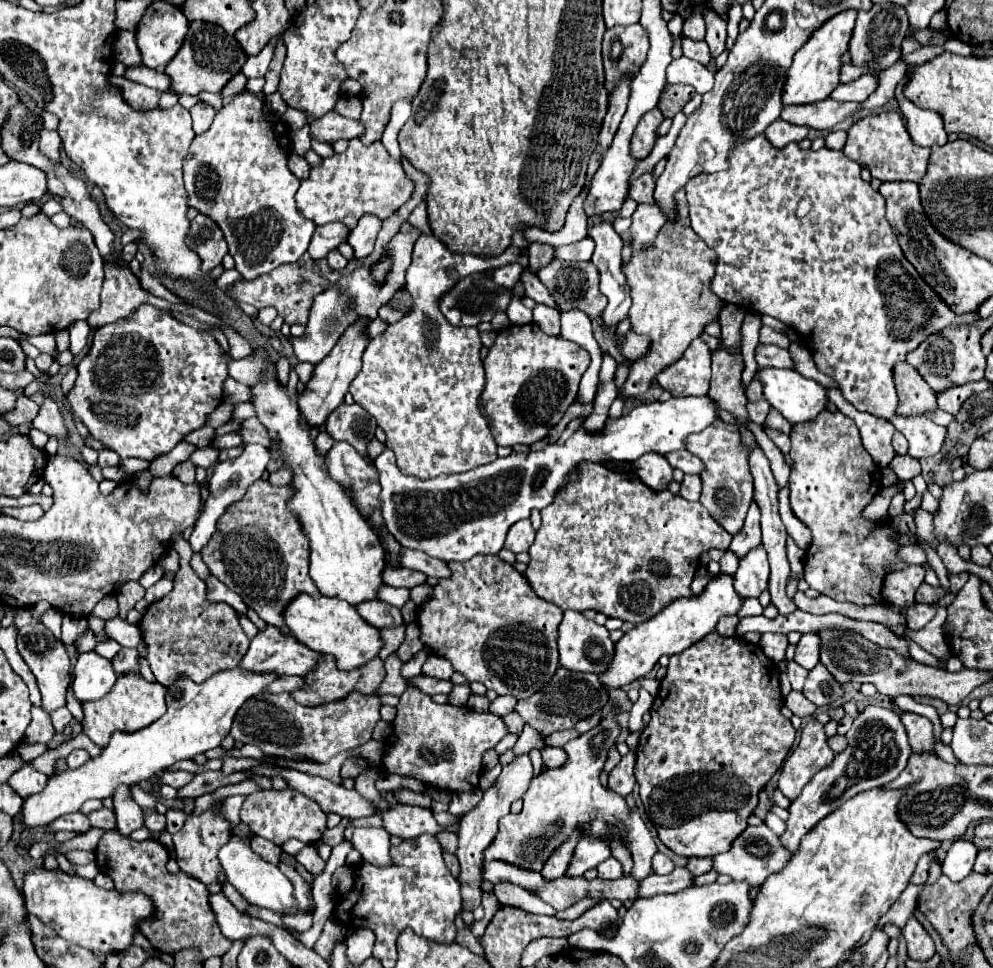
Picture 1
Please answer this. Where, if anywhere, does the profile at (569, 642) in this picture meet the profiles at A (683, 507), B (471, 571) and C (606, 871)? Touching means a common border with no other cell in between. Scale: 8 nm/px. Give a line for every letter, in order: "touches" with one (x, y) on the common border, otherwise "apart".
A: touches (573, 609)
B: touches (557, 639)
C: apart

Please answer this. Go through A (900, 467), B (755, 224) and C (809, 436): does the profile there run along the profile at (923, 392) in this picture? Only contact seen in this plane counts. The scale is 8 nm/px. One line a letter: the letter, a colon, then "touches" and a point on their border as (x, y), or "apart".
A: apart
B: touches (895, 385)
C: apart

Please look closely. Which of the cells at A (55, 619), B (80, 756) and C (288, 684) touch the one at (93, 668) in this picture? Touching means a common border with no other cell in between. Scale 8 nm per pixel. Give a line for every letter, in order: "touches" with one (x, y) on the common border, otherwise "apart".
A: apart
B: apart
C: apart

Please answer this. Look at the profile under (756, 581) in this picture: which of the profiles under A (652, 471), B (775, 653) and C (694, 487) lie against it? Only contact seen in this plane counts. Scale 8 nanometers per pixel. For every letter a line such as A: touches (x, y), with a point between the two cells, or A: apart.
A: apart
B: apart
C: apart

